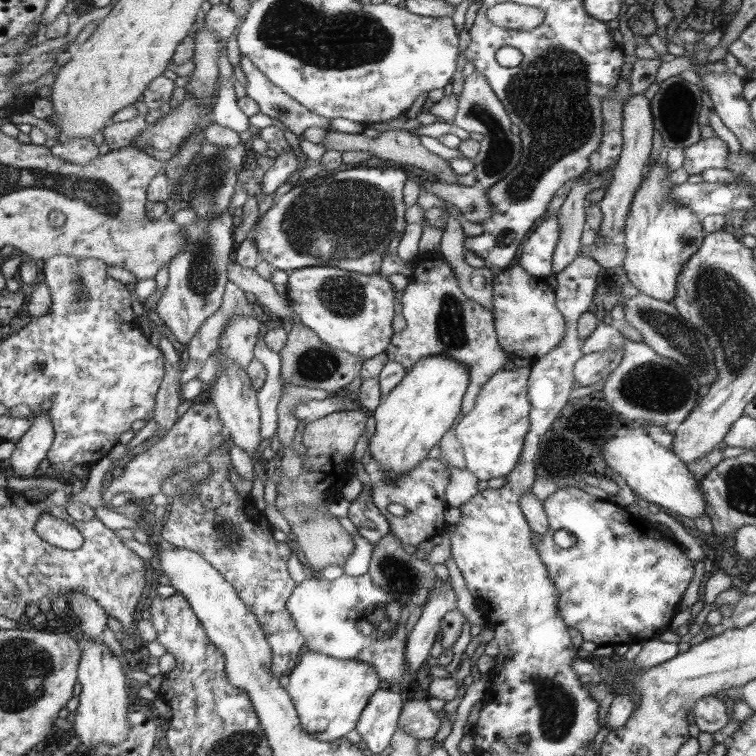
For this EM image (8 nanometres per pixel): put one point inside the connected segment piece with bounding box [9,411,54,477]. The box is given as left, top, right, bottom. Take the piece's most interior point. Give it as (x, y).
(30, 450)

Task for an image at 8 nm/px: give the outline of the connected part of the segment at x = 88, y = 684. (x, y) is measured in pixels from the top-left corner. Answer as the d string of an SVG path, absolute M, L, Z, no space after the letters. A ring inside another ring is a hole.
M100 638L82 639L82 658L80 664L80 704L76 710L76 718L74 718L73 731L80 742L88 747L88 754L93 753L96 747L101 744L110 744L117 746L127 737L129 732L129 722L126 720L128 714L128 694L126 694L126 674L122 670L120 660L110 652L110 648L102 642Z

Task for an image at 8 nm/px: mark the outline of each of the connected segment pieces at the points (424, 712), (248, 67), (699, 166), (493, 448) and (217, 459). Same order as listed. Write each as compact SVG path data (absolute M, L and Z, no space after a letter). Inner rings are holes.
M426 700L406 702L398 728L402 728L408 736L414 736L418 740L434 740L442 726L440 716L440 713L431 710Z
M242 54L240 64L247 78L246 95L258 103L260 112L285 124L288 130L300 136L307 128L330 131L330 119L308 110L288 96L282 88L272 84L254 63Z
M713 135L711 138L701 138L698 142L684 147L684 163L682 168L691 174L702 174L710 168L726 169L728 164L728 145Z
M517 361L516 368L512 370L500 369L496 371L490 377L490 380L482 385L482 390L476 396L476 405L456 425L456 438L462 444L462 450L464 450L465 468L472 472L478 480L488 481L490 478L508 476L520 460L524 438L528 428L530 428L529 412L531 404L527 395L530 367L532 367L530 362Z
M226 434L226 441L220 447L208 451L205 461L210 466L210 475L198 483L197 488L190 482L177 487L179 496L173 496L172 504L166 505L168 516L163 522L162 538L174 547L200 553L233 584L265 630L273 649L273 672L288 675L288 670L297 666L298 654L304 646L304 635L297 628L293 614L286 610L286 600L297 587L286 570L286 560L292 550L288 543L272 538L272 526L264 513L254 508L248 496L241 496L230 480L235 470L228 454L232 443L230 435ZM190 490L195 491L195 496L185 496Z

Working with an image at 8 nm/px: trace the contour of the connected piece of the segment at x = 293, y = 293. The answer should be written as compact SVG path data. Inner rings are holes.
M314 266L290 271L286 295L304 326L312 329L331 348L344 350L366 361L388 350L394 320L392 284L375 274L359 274L333 266Z

